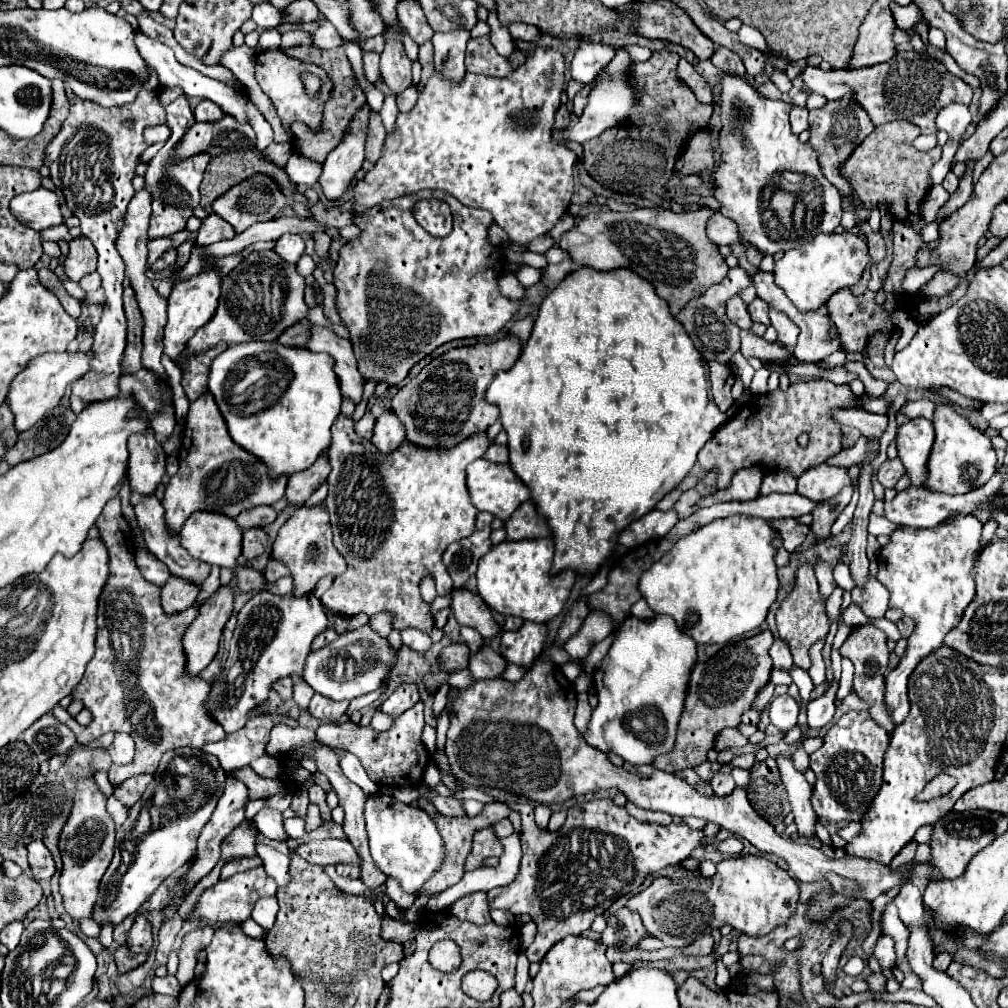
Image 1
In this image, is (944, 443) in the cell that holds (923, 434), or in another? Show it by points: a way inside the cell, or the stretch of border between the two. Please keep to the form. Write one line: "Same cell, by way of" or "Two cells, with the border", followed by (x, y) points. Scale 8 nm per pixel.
Two cells, with the border (923, 485), (925, 473), (927, 471), (927, 460), (929, 454), (931, 453), (932, 441), (935, 441), (935, 431), (932, 427), (931, 420)

